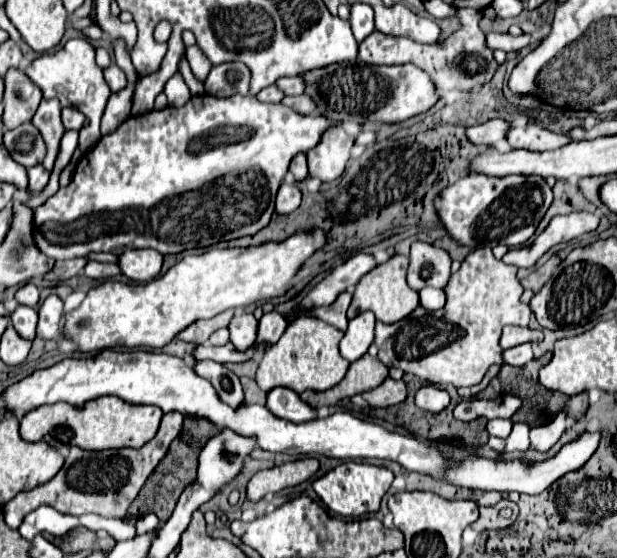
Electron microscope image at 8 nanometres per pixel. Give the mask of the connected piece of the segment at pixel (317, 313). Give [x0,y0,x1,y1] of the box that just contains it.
[312,291,352,331]

